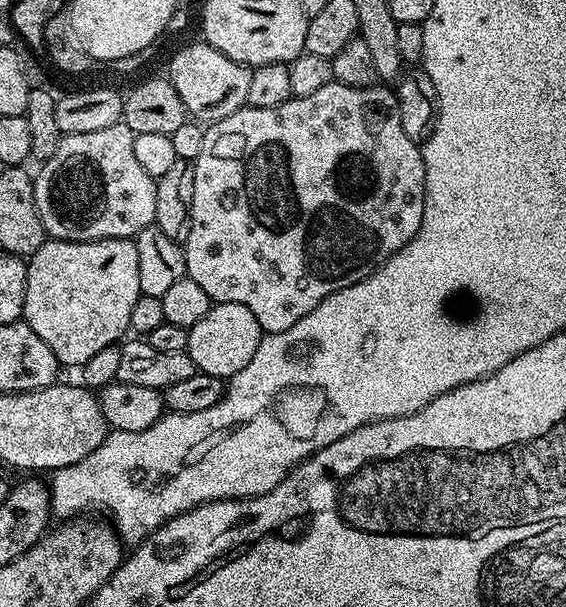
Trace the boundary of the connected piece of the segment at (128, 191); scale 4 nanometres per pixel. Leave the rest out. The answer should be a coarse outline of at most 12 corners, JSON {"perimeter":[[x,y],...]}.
{"perimeter":[[122,122],[67,134],[35,173],[53,240],[135,238],[156,180]]}

